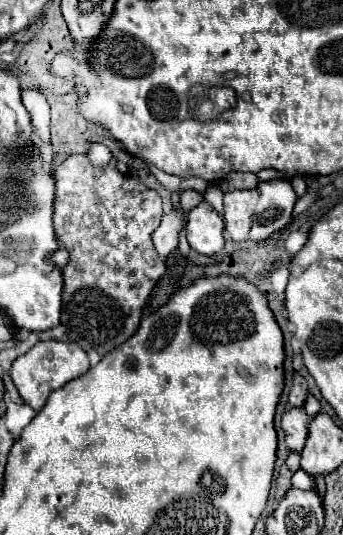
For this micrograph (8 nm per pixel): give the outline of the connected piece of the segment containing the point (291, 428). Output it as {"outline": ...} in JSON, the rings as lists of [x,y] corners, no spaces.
{"outline":[[[302,407],[290,409],[284,413],[282,429],[286,433],[286,445],[290,451],[300,453],[304,449],[306,439],[308,439],[308,425],[310,425],[310,417],[306,415]]]}

